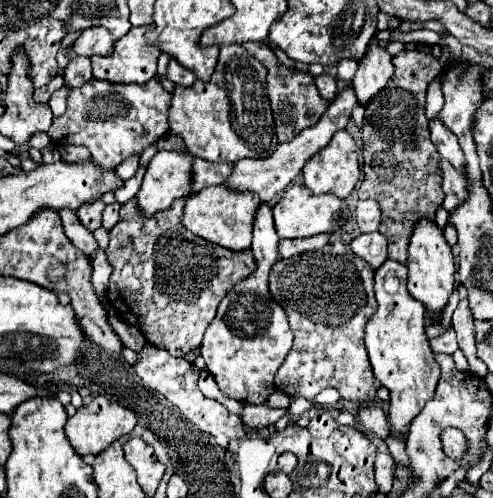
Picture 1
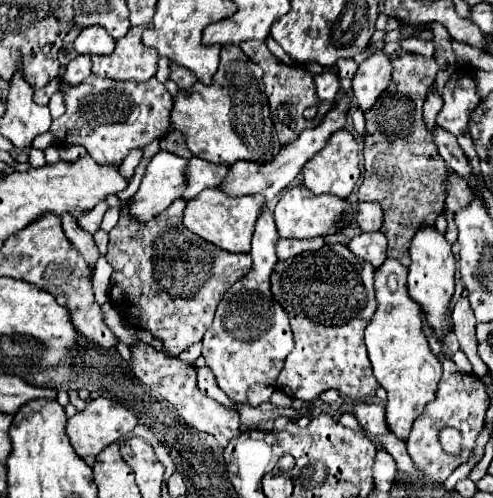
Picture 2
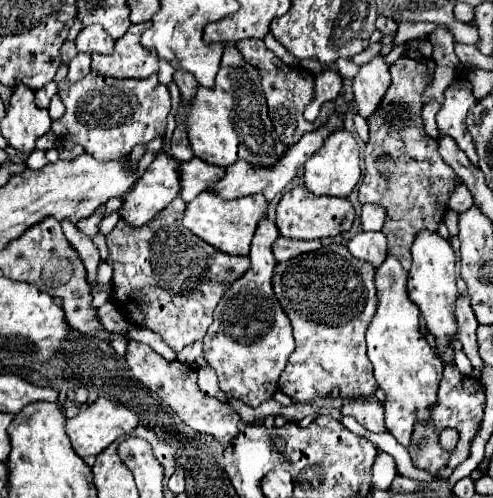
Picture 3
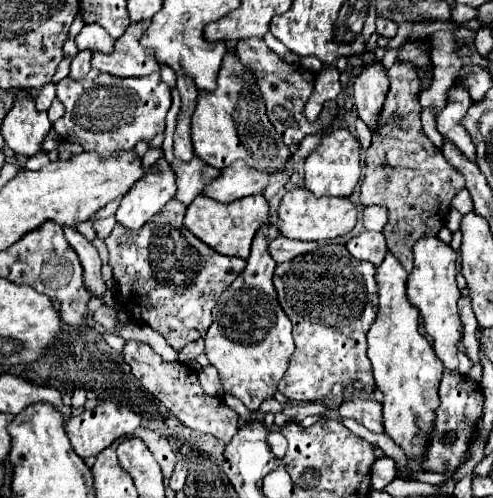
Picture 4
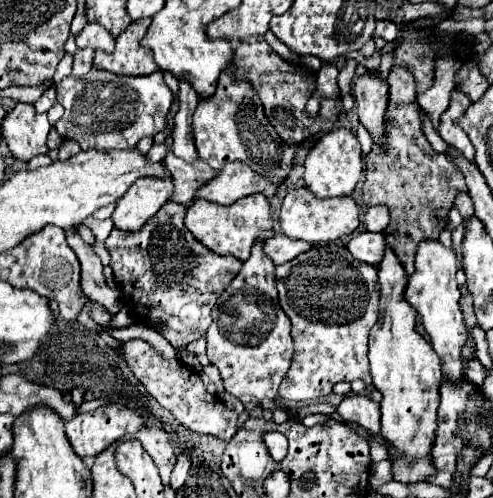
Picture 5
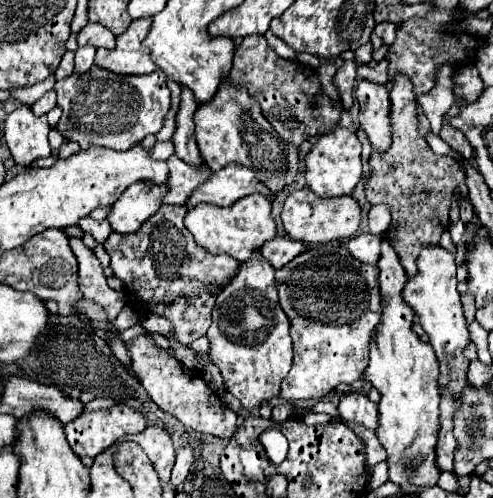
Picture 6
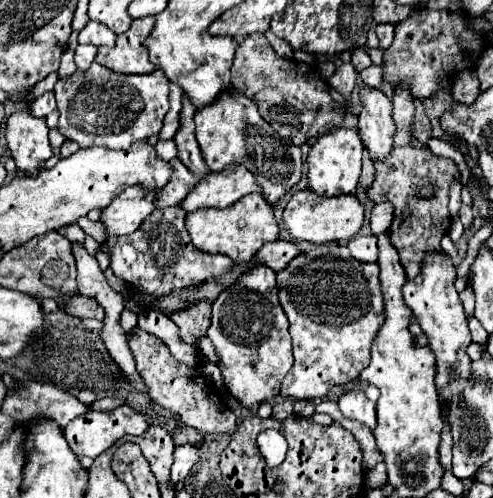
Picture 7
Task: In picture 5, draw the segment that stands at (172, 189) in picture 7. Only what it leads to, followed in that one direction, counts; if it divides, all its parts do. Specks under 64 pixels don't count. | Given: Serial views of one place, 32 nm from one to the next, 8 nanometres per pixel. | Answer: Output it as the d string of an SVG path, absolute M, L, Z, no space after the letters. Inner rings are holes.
M172 133L165 140L164 144L168 146L170 154L166 156L166 166L168 166L168 172L174 180L174 192L168 200L172 202L178 202L178 204L184 204L188 206L194 198L194 192L196 188L200 188L200 184L206 184L208 178L212 174L216 174L212 168L208 168L208 164L204 164L202 160L196 160L192 164L176 158L172 152L173 140Z

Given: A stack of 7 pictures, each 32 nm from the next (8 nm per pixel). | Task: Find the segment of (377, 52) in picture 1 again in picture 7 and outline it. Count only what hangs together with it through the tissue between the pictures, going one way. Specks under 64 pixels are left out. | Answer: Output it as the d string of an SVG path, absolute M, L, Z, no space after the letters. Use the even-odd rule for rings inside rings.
M362 86L362 112L358 134L364 148L370 154L370 160L386 160L392 150L392 136L396 132L396 124L392 120L392 102L384 92Z

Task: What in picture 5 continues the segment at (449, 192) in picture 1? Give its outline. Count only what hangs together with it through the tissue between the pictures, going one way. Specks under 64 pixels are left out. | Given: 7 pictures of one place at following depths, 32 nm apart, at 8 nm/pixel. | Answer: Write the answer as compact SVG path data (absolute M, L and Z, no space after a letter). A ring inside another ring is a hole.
M460 192L460 194L456 196L456 200L454 200L454 206L460 210L460 214L462 214L462 218L464 218L464 220L466 220L468 216L472 216L472 214L474 214L472 200L470 200L470 196L468 196L466 192Z

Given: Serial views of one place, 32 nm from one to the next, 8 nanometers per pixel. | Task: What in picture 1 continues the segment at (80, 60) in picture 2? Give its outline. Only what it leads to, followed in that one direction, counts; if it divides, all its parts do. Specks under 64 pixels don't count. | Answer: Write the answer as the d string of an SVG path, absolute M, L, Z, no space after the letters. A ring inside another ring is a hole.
M76 56L70 60L70 64L64 70L64 82L72 88L78 88L80 84L86 84L92 78L92 64L86 56Z

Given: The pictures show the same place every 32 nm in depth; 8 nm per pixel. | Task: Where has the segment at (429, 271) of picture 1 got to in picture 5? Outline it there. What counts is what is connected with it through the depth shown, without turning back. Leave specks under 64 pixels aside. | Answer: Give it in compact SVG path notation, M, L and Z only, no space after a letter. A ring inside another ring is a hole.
M426 240L420 242L416 252L416 272L408 278L404 298L406 302L416 308L424 330L430 334L432 348L436 350L442 362L442 380L464 380L464 362L462 362L462 346L466 344L468 330L464 326L462 310L460 310L460 290L456 284L456 270L458 260L454 250L444 248L440 242Z

